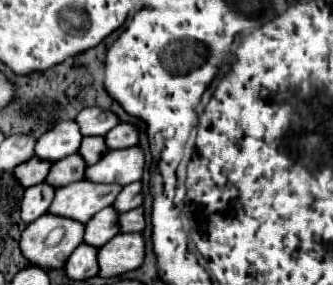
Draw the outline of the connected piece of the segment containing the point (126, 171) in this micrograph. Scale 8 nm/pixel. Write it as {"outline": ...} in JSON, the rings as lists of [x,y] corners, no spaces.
{"outline":[[[127,147],[109,151],[99,163],[91,165],[85,173],[85,179],[97,183],[119,183],[129,185],[143,177],[145,153],[141,147]]]}

